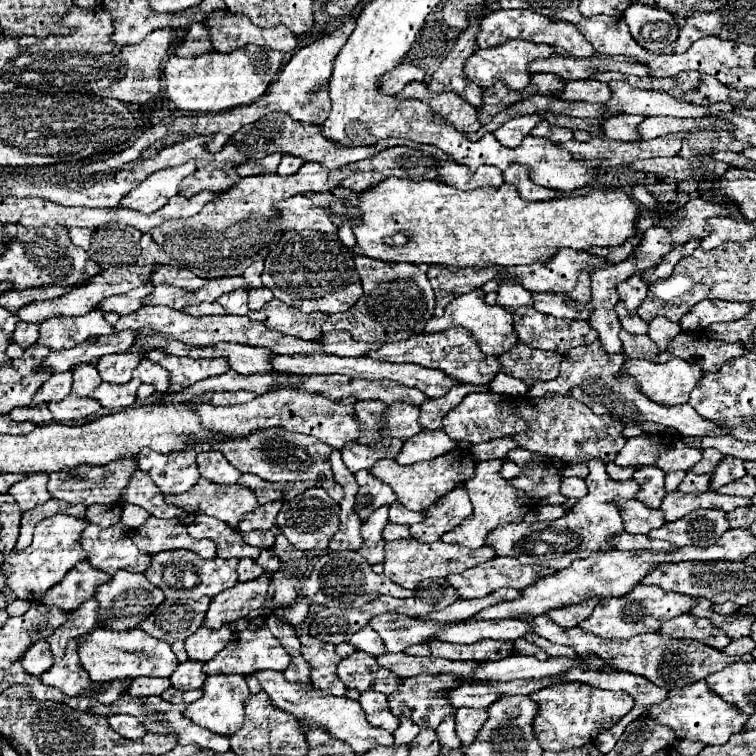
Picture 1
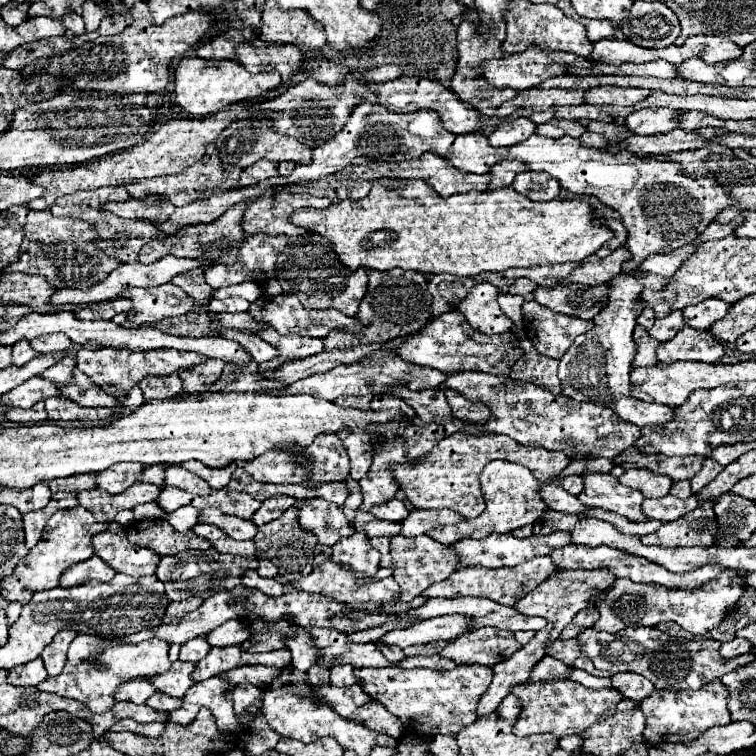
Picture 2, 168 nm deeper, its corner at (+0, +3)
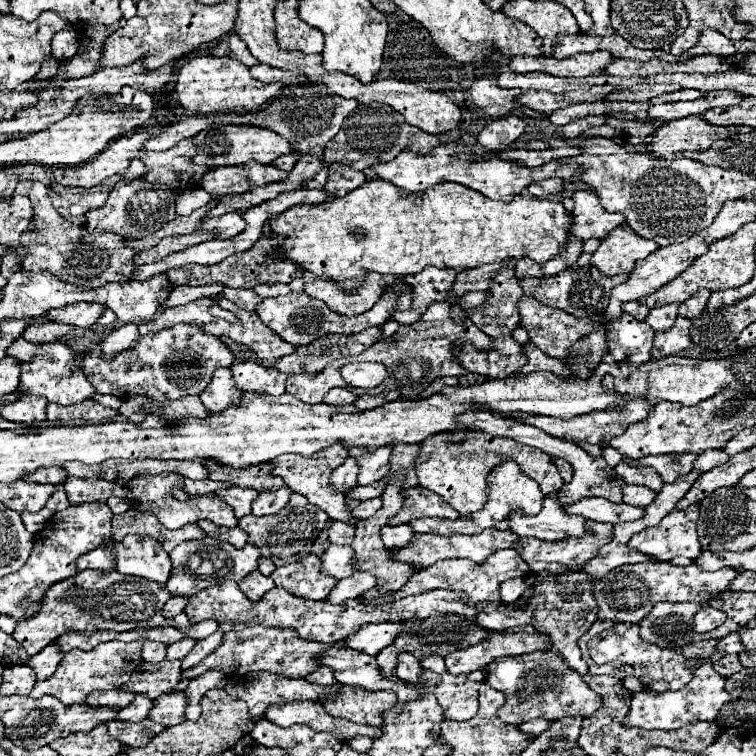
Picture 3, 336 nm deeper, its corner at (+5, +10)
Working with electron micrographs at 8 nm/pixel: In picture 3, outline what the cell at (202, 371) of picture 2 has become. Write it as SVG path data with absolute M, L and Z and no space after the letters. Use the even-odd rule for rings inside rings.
M220 368L216 370L212 382L208 384L208 390L200 394L200 400L210 412L224 412L230 406L238 406L242 400L242 390L236 388L232 380L232 370L230 368Z

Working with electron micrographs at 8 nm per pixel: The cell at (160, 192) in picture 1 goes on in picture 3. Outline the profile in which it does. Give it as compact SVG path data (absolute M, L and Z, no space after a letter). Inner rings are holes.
M118 184L110 192L106 206L90 210L86 214L84 228L88 232L114 232L124 240L154 236L154 232L158 232L168 220L176 218L176 212L172 206L174 198L176 198L176 192L172 190L136 190L134 194L130 194L130 198L124 198L124 184Z

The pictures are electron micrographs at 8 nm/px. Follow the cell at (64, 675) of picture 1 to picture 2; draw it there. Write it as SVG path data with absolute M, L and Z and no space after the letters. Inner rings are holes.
M79 633L73 639L73 643L69 645L67 663L65 663L63 671L55 677L47 677L37 687L47 693L55 693L61 697L71 697L75 701L81 701L93 713L105 713L115 705L113 693L117 691L117 687L121 683L131 681L135 677L153 677L153 675L165 673L171 667L167 651L169 651L169 645L161 639L149 639L149 641L143 641L137 645L131 645L131 643L117 645L117 643L111 643L109 639L103 639L97 635ZM99 647L103 647L101 653L99 653ZM89 661L101 661L105 665L105 669L97 669L95 665L89 665Z

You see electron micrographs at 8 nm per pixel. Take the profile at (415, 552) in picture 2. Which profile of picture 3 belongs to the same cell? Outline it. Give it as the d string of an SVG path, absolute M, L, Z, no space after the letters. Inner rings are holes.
M400 524L400 526L384 526L380 530L382 542L386 548L400 548L400 546L408 546L408 542L412 540L412 528L408 524Z

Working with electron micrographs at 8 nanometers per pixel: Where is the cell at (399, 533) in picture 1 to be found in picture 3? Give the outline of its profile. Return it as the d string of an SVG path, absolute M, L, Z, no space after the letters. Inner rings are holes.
M330 446L328 450L320 450L312 456L300 456L300 454L284 454L284 458L276 458L274 460L274 472L276 476L282 476L286 486L292 492L298 492L302 496L306 496L310 500L310 504L322 508L332 520L342 520L342 522L352 522L356 524L358 520L352 518L352 514L346 510L346 498L344 494L336 494L336 490L332 490L332 486L328 486L330 474L346 460L346 448L344 446Z

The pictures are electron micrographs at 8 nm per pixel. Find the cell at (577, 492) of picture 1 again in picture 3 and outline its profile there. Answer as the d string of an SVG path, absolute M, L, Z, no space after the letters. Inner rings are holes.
M552 458L552 462L558 468L558 472L564 478L564 482L570 482L572 480L572 466L570 466L570 462L564 460L564 458Z

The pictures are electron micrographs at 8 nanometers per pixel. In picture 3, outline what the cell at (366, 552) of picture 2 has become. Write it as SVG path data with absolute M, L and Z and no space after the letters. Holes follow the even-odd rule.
M328 546L328 550L322 554L322 574L330 576L334 580L348 578L356 572L356 566L352 566L352 550L350 546Z

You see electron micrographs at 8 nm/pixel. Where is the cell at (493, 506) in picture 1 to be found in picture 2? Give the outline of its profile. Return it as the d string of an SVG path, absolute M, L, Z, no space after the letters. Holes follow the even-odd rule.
M491 461L485 465L481 473L481 491L487 505L485 511L477 519L465 519L455 525L441 525L437 529L431 529L429 537L443 545L453 545L455 541L461 541L467 537L481 539L495 531L505 533L505 531L513 531L523 525L535 523L541 517L541 513L547 511L547 505L541 501L541 495L537 493L537 489L539 489L539 481L533 477L533 473L527 467L509 463L509 461Z

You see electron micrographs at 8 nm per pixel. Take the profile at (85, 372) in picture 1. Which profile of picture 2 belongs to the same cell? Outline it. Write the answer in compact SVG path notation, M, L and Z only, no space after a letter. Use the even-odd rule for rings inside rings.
M67 355L61 361L57 361L57 365L53 365L53 369L47 369L43 373L43 377L51 379L53 383L73 383L75 381L75 377L73 377L75 369L77 369L75 359L71 355Z

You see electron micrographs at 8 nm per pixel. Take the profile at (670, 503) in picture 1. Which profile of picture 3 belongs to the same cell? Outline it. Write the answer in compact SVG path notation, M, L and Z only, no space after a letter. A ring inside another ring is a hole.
M624 482L622 484L622 502L630 504L630 506L648 506L652 504L652 500L656 498L656 492L648 490L646 486L634 486L634 484L628 484Z

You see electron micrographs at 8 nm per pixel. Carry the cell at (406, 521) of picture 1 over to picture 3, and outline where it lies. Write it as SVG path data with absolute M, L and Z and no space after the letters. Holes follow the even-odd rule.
M382 498L364 500L364 502L360 502L360 504L352 510L352 516L354 516L354 518L360 518L360 520L370 518L372 514L376 514L376 510L380 510L380 506L382 506Z

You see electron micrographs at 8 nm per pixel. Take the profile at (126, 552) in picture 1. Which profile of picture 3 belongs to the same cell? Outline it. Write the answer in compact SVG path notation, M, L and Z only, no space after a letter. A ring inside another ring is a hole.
M126 536L122 542L106 542L116 550L116 570L130 576L140 576L166 586L172 562L160 542L148 536Z

